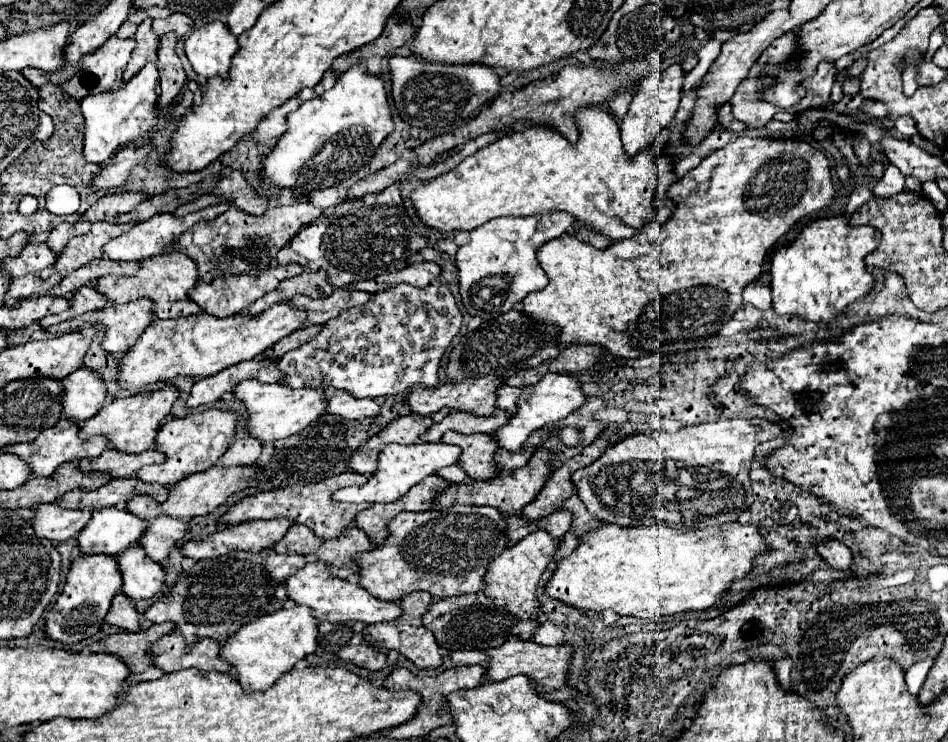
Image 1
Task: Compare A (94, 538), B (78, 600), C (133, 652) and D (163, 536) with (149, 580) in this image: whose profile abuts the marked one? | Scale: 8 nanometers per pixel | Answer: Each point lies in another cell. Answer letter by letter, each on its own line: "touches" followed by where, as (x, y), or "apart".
A: touches (125, 549)
B: touches (119, 573)
C: apart
D: touches (147, 555)

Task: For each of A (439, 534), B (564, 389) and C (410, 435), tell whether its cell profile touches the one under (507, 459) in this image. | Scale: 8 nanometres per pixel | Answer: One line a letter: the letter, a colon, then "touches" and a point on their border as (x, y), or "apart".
A: apart
B: touches (511, 450)
C: apart

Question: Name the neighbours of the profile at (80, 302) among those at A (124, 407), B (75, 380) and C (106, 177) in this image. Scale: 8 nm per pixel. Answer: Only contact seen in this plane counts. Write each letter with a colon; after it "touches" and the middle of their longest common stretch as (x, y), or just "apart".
A: apart
B: apart
C: apart

